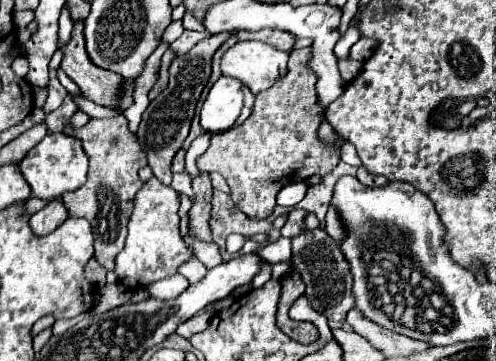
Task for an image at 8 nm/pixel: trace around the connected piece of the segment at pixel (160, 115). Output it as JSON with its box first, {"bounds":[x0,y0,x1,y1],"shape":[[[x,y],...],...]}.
{"bounds":[138,33,232,185],"shape":[[[222,33],[222,35],[212,35],[208,39],[198,41],[186,55],[176,57],[172,61],[170,67],[170,83],[168,87],[148,105],[148,109],[142,115],[142,123],[138,129],[138,141],[142,143],[142,149],[148,155],[148,165],[154,173],[154,177],[158,177],[164,185],[170,185],[172,181],[172,159],[176,155],[176,151],[182,147],[188,131],[190,131],[190,123],[194,117],[194,109],[196,103],[210,79],[210,61],[214,57],[214,53],[218,51],[218,47],[230,37],[232,33]]]}

